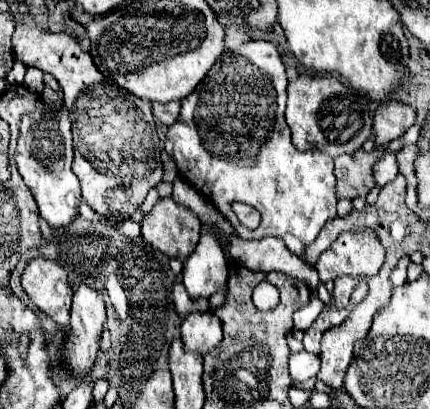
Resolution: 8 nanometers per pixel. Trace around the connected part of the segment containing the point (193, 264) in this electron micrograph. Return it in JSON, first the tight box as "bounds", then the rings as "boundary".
{"bounds":[182,234,228,300],"boundary":[[[202,234],[198,246],[184,262],[184,278],[182,284],[186,286],[192,300],[204,296],[210,298],[220,286],[228,282],[228,268],[226,256],[222,252],[220,242],[212,234]]]}

